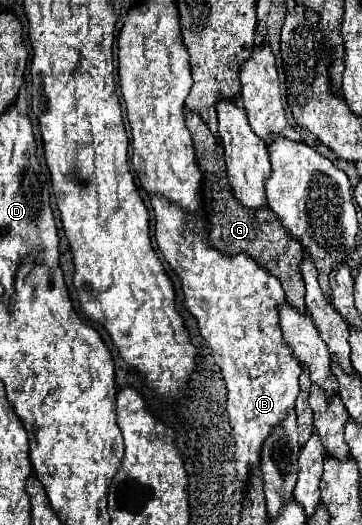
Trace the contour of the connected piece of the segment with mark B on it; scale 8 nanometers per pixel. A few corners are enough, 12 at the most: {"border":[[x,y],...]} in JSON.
{"border":[[151,198],[155,238],[227,384],[245,486],[295,408],[281,282]]}

